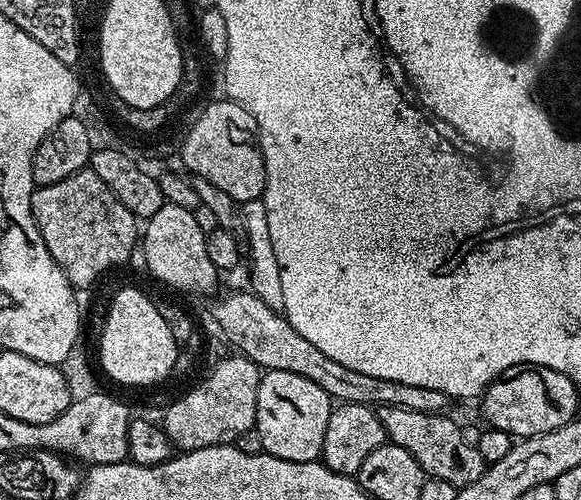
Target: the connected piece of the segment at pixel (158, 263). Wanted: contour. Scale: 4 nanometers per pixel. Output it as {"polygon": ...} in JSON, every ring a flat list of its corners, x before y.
{"polygon":[[165,204,145,222,140,253,146,256,146,265,156,280,182,293,210,293,218,285,220,270,208,259,206,235,200,231,192,209]]}

